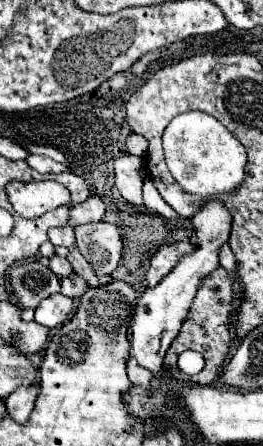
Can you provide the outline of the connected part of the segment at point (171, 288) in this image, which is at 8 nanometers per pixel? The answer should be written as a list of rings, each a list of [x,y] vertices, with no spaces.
[[[210,200],[200,212],[192,216],[192,224],[196,230],[198,246],[192,254],[186,254],[172,272],[168,272],[156,286],[148,288],[142,298],[136,304],[136,312],[130,324],[130,356],[138,360],[140,366],[148,368],[158,380],[168,380],[168,386],[172,386],[172,376],[164,368],[164,354],[170,348],[172,340],[178,336],[182,322],[186,320],[188,308],[192,306],[192,300],[202,284],[202,280],[218,268],[218,250],[224,242],[228,242],[232,216],[228,216],[228,210],[220,200]]]

